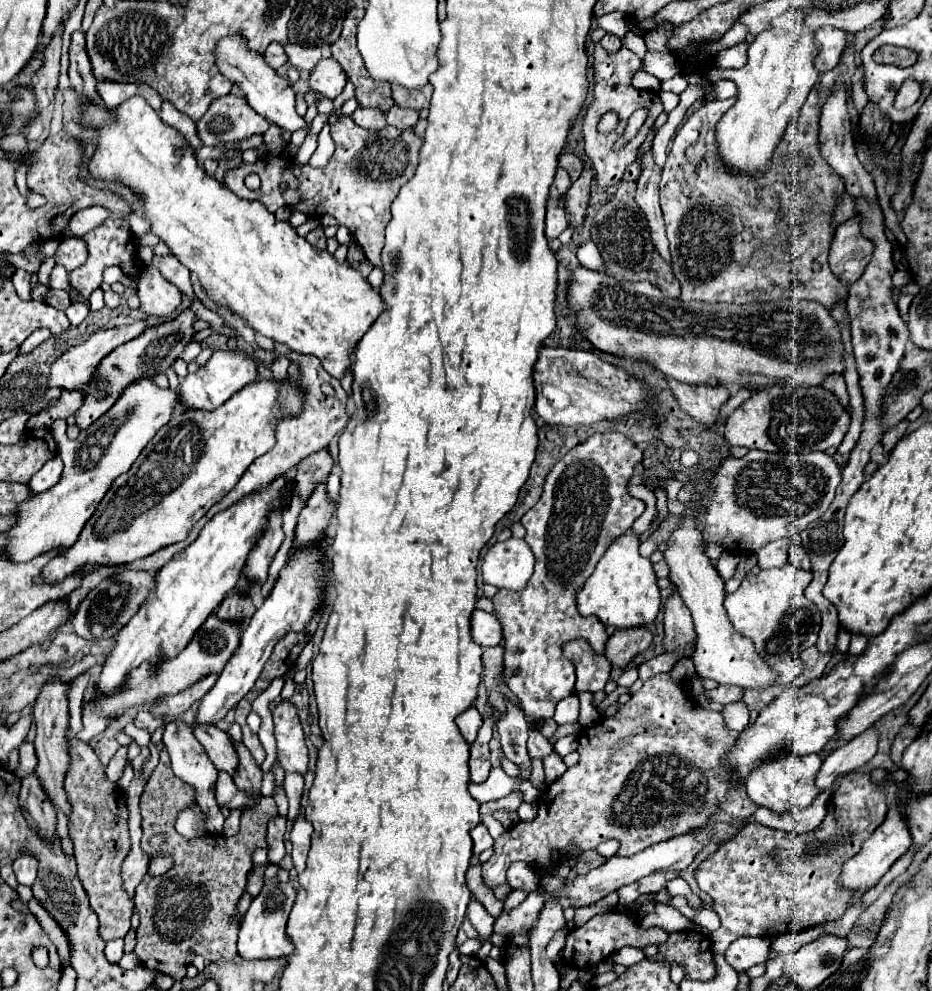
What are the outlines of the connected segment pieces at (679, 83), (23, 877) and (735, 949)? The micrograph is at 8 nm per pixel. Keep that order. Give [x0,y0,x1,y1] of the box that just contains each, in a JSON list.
[[662,75,688,93],[12,851,38,885],[724,937,770,971]]

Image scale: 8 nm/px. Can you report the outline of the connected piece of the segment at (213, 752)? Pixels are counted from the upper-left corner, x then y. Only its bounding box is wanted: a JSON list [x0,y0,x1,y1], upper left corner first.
[192,725,238,775]

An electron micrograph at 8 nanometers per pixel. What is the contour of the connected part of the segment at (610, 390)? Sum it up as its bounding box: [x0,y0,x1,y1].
[534,347,646,425]

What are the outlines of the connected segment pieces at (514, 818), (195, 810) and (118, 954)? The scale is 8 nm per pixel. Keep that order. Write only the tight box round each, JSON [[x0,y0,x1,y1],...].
[[492,810,519,828],[176,805,204,839],[106,939,124,963]]

